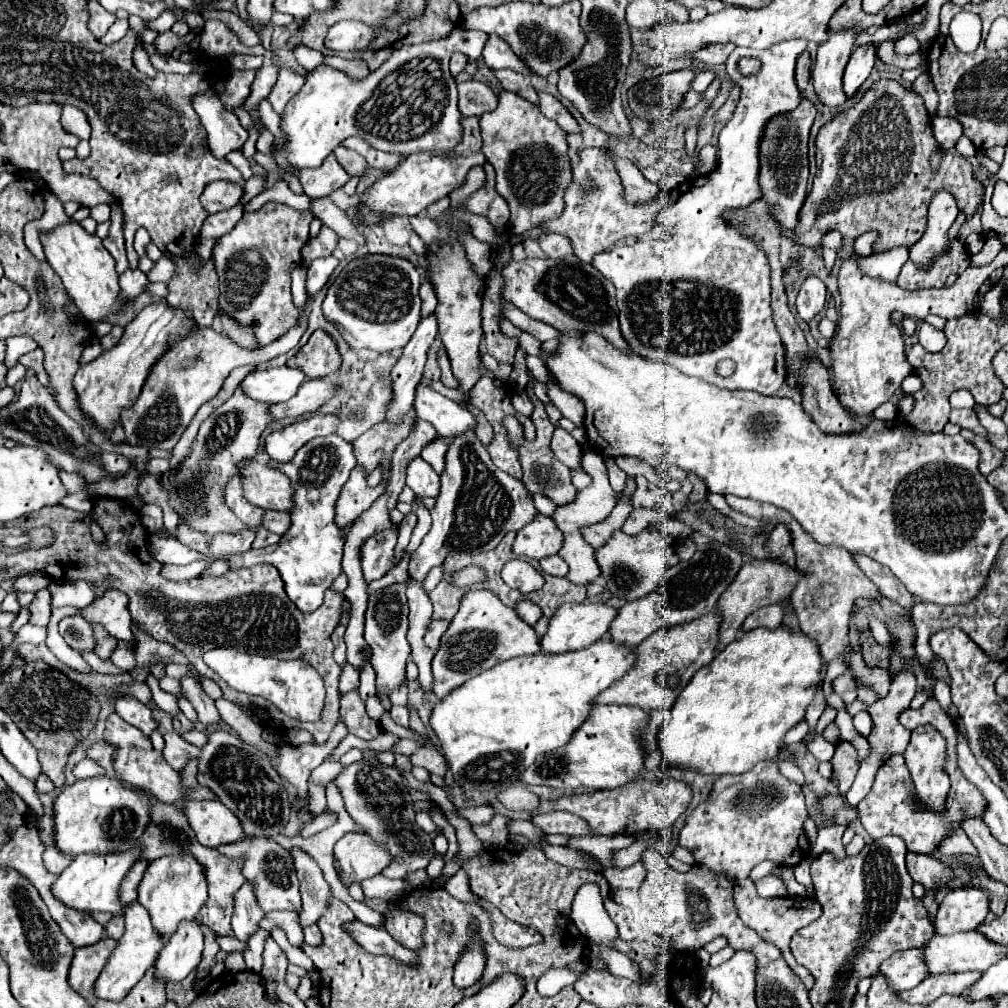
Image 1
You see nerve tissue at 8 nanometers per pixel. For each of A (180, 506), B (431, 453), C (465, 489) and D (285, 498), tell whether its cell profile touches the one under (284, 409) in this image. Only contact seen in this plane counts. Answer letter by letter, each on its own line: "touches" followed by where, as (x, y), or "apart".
A: touches (269, 412)
B: apart
C: apart
D: apart

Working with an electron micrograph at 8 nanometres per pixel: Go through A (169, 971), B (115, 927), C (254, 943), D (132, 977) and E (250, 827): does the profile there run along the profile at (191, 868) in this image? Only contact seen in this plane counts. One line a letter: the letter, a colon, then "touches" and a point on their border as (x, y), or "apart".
A: touches (178, 925)
B: apart
C: apart
D: touches (150, 918)
E: apart

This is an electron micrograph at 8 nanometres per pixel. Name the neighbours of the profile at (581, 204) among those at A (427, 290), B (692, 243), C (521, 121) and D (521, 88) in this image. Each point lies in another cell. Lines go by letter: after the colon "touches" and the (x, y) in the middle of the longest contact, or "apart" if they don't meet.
A: apart
B: touches (596, 255)
C: touches (563, 198)
D: apart

